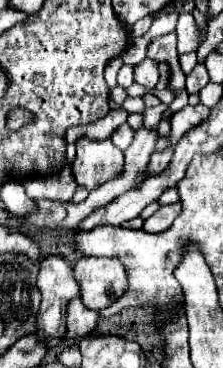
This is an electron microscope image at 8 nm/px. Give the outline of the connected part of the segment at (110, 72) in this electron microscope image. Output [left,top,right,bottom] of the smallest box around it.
[105,60,123,90]

